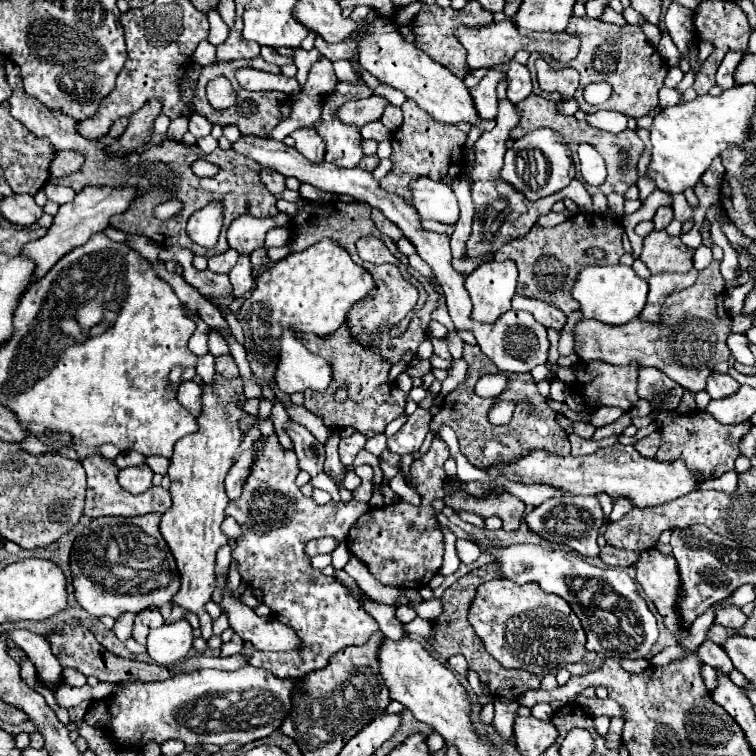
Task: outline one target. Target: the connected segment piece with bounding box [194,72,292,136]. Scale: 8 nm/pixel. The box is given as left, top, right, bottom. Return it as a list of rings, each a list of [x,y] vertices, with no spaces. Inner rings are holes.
[[[202,74],[198,78],[198,86],[196,86],[196,98],[194,98],[194,110],[202,116],[208,116],[208,120],[212,124],[234,124],[240,128],[242,134],[256,134],[256,136],[268,136],[282,120],[290,118],[292,114],[292,98],[288,100],[286,94],[282,92],[248,92],[244,88],[236,88],[238,92],[238,100],[234,106],[230,106],[228,110],[216,110],[210,106],[208,98],[206,98],[206,84],[214,74]]]

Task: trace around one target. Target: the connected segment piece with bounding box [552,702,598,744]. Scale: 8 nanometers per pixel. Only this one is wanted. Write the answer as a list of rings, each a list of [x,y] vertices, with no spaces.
[[[572,702],[572,704],[566,704],[562,706],[560,710],[556,710],[552,722],[558,726],[560,730],[560,740],[558,744],[562,742],[562,738],[572,730],[572,728],[586,728],[590,730],[592,734],[598,734],[596,728],[594,728],[594,720],[584,712],[584,708],[580,708],[580,704]]]

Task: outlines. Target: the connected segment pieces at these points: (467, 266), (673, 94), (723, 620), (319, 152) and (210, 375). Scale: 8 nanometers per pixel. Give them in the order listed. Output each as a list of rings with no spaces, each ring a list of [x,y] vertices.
[[[489,253],[481,258],[470,259],[465,258],[462,260],[458,260],[457,258],[452,259],[452,267],[459,273],[466,273],[467,275],[473,272],[479,265],[493,261],[494,254]]]
[[[662,88],[660,90],[660,106],[662,108],[666,108],[666,106],[672,106],[672,104],[676,104],[676,102],[680,102],[680,94],[678,94],[678,90],[674,90],[674,88]]]
[[[730,606],[730,608],[718,608],[718,610],[716,610],[716,620],[714,620],[714,622],[720,624],[720,626],[738,630],[740,626],[744,626],[746,616],[744,616],[742,610],[736,608],[736,606]]]
[[[314,128],[294,130],[292,138],[296,140],[294,148],[300,154],[304,154],[308,160],[312,160],[312,162],[322,162],[324,160],[324,142]]]
[[[206,352],[204,356],[198,356],[196,372],[202,378],[202,382],[212,382],[214,380],[214,356],[210,352]]]

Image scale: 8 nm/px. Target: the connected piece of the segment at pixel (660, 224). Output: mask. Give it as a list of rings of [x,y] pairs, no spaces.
[[[660,206],[652,221],[654,226],[656,226],[656,230],[664,230],[664,228],[666,228],[666,226],[672,222],[672,218],[674,218],[672,208],[670,208],[670,206]]]

